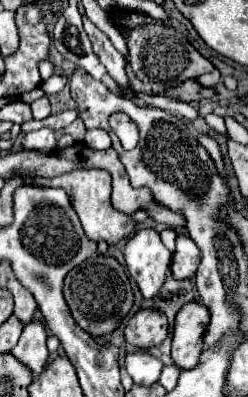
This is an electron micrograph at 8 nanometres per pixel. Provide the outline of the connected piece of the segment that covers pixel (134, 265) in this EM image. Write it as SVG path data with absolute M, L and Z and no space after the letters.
M146 228L138 230L124 248L126 268L130 276L136 280L144 298L152 298L158 294L166 280L166 268L170 270L172 254L162 244L156 230Z

